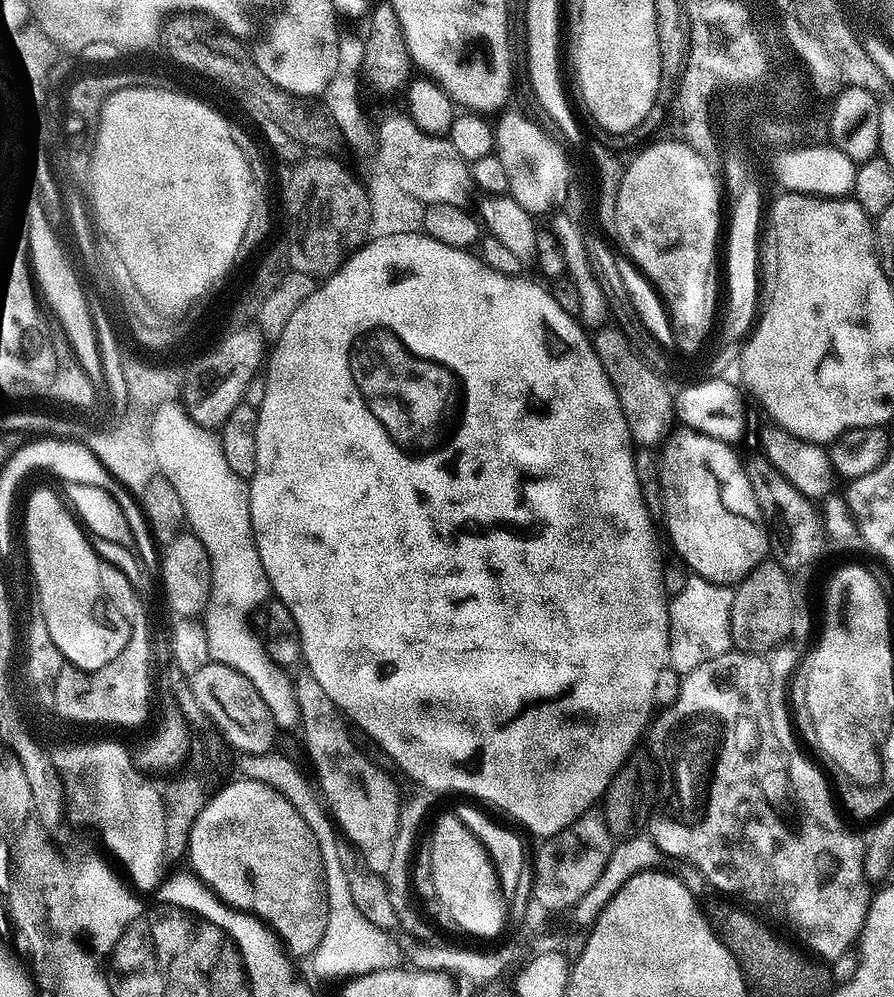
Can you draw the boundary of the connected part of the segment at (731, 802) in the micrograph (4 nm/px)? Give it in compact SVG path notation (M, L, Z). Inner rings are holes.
M733 650L718 658L710 658L710 662L702 662L698 670L683 673L678 698L651 721L651 731L647 733L646 740L652 743L650 755L658 769L658 799L646 828L653 843L665 857L688 859L720 891L717 893L733 892L734 895L741 896L736 898L753 909L761 908L756 909L761 913L773 912L790 931L797 932L804 939L805 949L813 948L808 950L815 953L821 961L831 962L846 954L859 941L860 933L864 931L870 903L870 881L864 874L864 840L856 832L851 836L832 836L832 832L804 832L800 824L792 824L792 836L788 836L788 828L784 828L784 820L781 819L784 816L784 764L780 764L780 756L776 756L776 744L772 744L772 728L768 728L768 708L764 708L764 684L774 683L774 672L764 672L764 664L760 664L760 658L752 660L755 654Z

